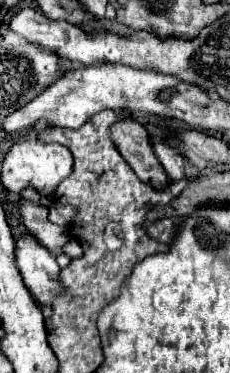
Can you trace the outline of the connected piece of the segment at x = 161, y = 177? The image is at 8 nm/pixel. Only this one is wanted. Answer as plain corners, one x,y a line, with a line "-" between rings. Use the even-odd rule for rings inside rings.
131,117
119,121
119,125
115,125
115,145
119,145
119,153
123,153
125,161
143,183
159,191
169,185
167,173
153,151
151,135
141,123

